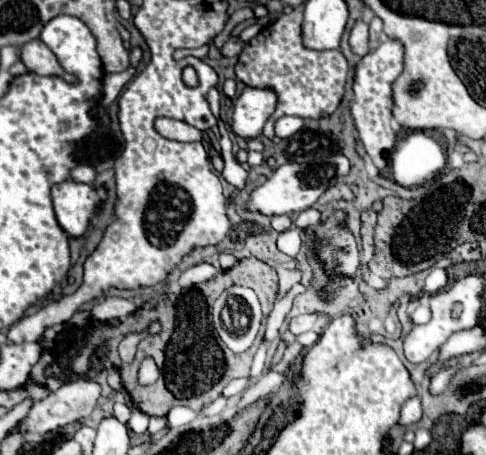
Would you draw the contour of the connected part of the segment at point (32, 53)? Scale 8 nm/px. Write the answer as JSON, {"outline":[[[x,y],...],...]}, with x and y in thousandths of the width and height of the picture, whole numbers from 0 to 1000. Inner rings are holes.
{"outline":[[[82,86],[49,95],[41,103],[41,130],[58,147],[58,156],[66,156],[66,160],[78,160],[78,165],[123,165],[138,180],[156,178],[150,165],[128,156],[115,121]]]}

